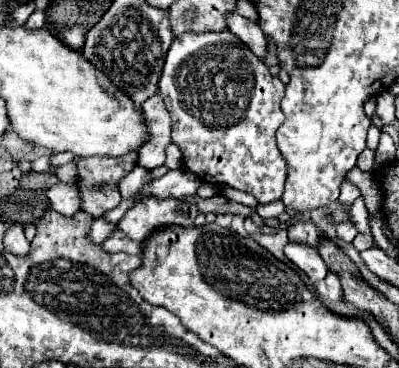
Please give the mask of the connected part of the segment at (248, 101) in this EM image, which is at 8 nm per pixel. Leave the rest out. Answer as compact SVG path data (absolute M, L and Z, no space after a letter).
M218 31L218 33L188 33L188 35L180 35L174 39L168 55L166 55L166 63L162 69L162 77L158 83L158 91L164 97L164 103L170 111L172 117L172 143L176 143L182 151L184 157L184 167L190 169L194 175L198 175L202 181L212 183L212 185L228 185L232 189L238 191L246 191L250 195L254 195L258 199L258 203L270 203L282 197L284 193L284 181L286 181L286 161L282 159L278 147L276 147L276 131L278 127L284 123L284 113L280 109L280 101L284 97L284 83L278 77L272 77L268 67L244 45L240 43L240 39L236 39L230 31Z

